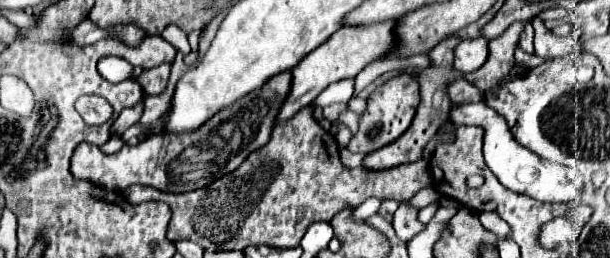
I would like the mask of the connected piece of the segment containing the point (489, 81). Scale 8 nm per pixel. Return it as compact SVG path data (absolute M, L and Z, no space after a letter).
M513 23L499 37L491 39L487 63L481 69L463 75L463 79L469 81L471 85L477 85L477 89L481 89L483 93L495 87L501 81L501 77L505 77L511 71L511 67L515 65L513 51L515 51L515 45L519 43L523 25L525 23Z

